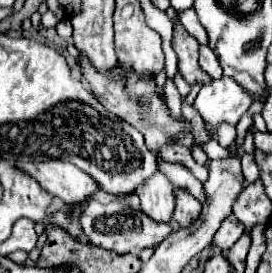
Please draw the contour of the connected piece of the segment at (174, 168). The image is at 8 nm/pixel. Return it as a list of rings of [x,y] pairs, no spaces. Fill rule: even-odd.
[[[158,155],[158,171],[164,173],[172,183],[174,187],[182,187],[182,189],[188,189],[196,199],[200,199],[204,203],[204,191],[202,191],[202,183],[182,165],[176,165],[176,163],[168,163],[164,161],[160,155]]]

